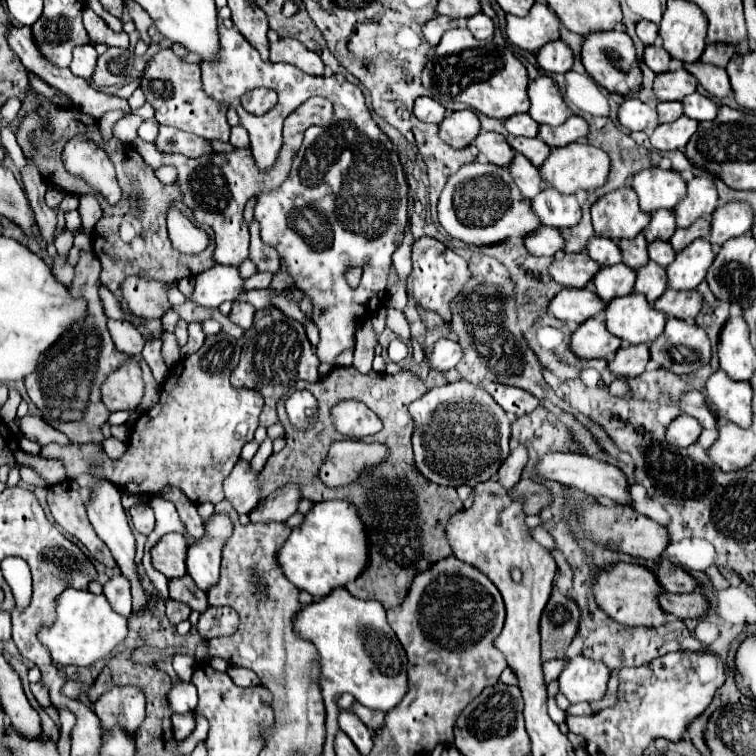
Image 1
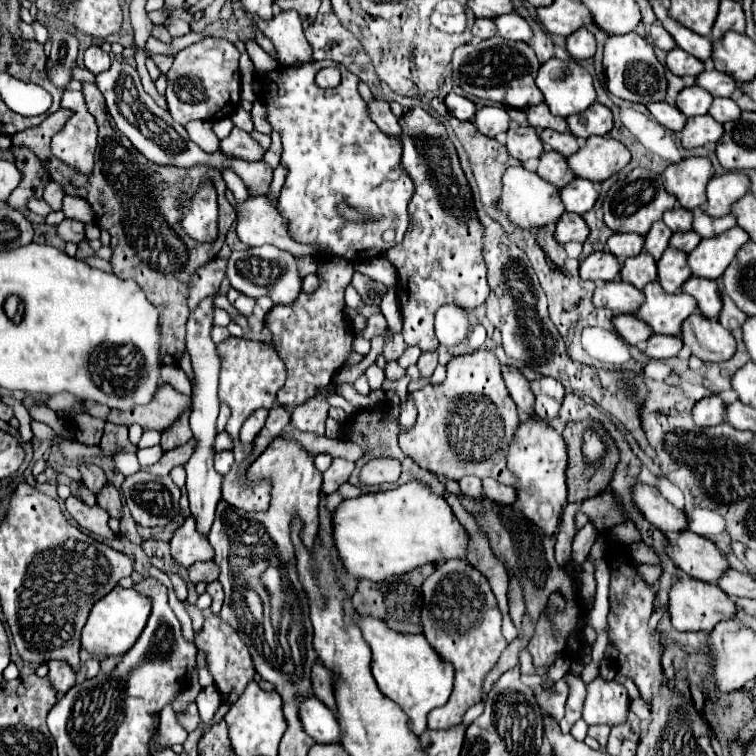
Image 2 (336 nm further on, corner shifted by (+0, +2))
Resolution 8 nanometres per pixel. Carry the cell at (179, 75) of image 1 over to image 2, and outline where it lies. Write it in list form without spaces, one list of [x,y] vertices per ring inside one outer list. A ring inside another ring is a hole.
[[[207,37],[175,55],[175,63],[167,73],[165,91],[171,117],[187,125],[193,119],[217,121],[231,117],[241,105],[241,77],[239,77],[239,51],[237,47],[219,37]]]

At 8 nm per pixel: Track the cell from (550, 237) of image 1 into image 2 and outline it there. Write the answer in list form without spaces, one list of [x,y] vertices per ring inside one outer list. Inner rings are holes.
[[[563,213],[557,221],[557,231],[555,231],[555,239],[559,243],[569,243],[569,241],[577,241],[577,243],[585,243],[585,239],[589,237],[589,225],[585,223],[585,219],[581,215],[573,215],[573,213]]]

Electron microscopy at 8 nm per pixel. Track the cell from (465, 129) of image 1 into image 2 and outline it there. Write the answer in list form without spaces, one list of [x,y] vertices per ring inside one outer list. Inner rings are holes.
[[[483,107],[475,113],[473,123],[487,137],[497,137],[509,129],[509,115],[503,107]]]

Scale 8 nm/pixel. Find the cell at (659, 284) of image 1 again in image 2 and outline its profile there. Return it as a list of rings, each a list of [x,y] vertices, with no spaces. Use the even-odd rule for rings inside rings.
[[[669,247],[663,257],[657,261],[659,267],[659,283],[665,287],[667,293],[681,291],[683,283],[693,275],[687,267],[687,253]]]

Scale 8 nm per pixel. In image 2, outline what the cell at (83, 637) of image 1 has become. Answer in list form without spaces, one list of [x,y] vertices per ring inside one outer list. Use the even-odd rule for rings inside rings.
[[[117,585],[109,595],[105,595],[105,599],[93,605],[93,611],[89,613],[89,619],[81,635],[83,649],[87,649],[91,655],[101,655],[101,657],[127,653],[141,635],[141,631],[145,629],[149,611],[151,611],[151,603],[145,595]]]

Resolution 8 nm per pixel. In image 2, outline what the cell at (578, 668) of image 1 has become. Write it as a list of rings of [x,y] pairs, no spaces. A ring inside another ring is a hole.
[[[597,677],[587,685],[587,699],[583,707],[583,719],[587,725],[621,725],[629,715],[627,689],[615,681]]]

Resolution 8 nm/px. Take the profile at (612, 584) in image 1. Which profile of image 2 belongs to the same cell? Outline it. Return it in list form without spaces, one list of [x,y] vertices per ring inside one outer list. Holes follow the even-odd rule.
[[[681,575],[681,579],[673,585],[669,593],[669,613],[671,613],[671,623],[677,631],[707,631],[711,633],[713,627],[729,617],[735,617],[735,601],[721,591],[717,585],[697,581],[689,575]]]

